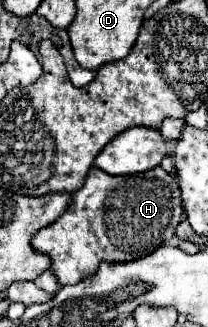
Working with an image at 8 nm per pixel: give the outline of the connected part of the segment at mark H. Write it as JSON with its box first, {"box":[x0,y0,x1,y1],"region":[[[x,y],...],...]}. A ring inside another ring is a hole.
{"box":[32,165,184,285],"region":[[[160,165],[138,175],[108,175],[98,167],[92,167],[88,171],[88,179],[82,189],[78,189],[72,197],[72,203],[68,211],[56,219],[52,225],[40,229],[32,237],[32,247],[36,251],[48,253],[52,259],[52,269],[60,281],[60,285],[74,285],[86,275],[92,275],[100,261],[134,261],[140,259],[142,255],[148,255],[150,251],[156,251],[160,245],[172,239],[176,225],[184,219],[182,211],[182,199],[180,199],[180,189],[178,181],[172,173],[166,173]],[[166,231],[172,231],[168,237]]]}

